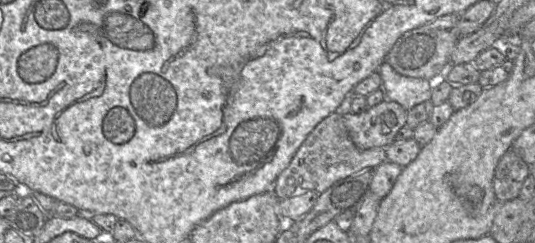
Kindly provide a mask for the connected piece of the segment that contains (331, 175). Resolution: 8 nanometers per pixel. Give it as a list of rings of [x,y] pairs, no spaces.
[[[333,112],[307,136],[290,164],[278,175],[271,191],[278,199],[287,199],[308,190],[321,194],[335,182],[365,170],[373,170],[386,160],[385,148],[359,149],[349,137],[343,116]]]

